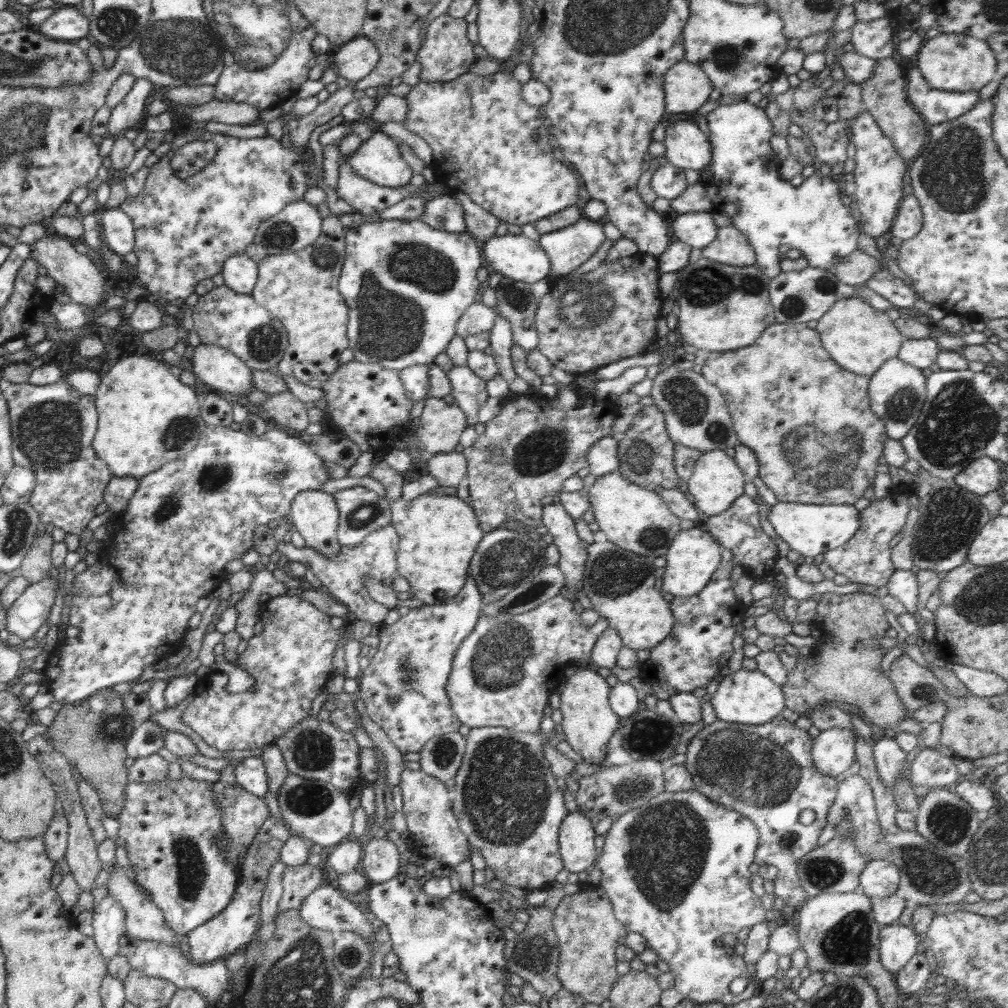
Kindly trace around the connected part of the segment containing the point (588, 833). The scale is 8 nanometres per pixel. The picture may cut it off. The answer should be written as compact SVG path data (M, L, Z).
M579 811L569 812L561 822L558 833L563 868L578 873L595 864L596 844L594 824Z

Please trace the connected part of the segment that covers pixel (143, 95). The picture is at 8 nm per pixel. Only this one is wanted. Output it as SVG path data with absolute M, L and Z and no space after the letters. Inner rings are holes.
M138 78L124 100L112 110L108 123L107 136L119 137L128 129L134 128L142 120L146 108L146 98L157 94L158 86L145 78Z

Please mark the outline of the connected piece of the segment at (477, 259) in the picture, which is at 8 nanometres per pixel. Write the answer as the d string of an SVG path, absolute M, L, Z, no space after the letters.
M410 219L410 220L379 220L378 222L372 222L372 223L362 223L358 227L354 228L348 228L345 232L345 261L340 273L338 288L340 291L340 294L342 295L342 298L345 300L346 305L349 309L348 314L348 326L347 326L347 337L349 340L348 346L349 349L354 353L354 358L356 360L359 360L363 363L378 363L381 364L384 368L390 369L391 371L400 372L401 370L404 370L405 368L408 368L410 366L418 365L418 364L430 364L434 362L434 358L438 356L441 352L446 351L446 347L448 346L448 343L454 336L456 335L456 324L458 324L458 320L460 320L460 316L466 312L466 310L470 307L470 304L473 304L474 298L476 298L476 294L478 294L478 288L480 288L480 285L482 283L476 279L476 272L478 272L478 268L482 268L484 266L484 259L483 259L483 248L481 244L478 244L478 241L474 239L471 235L468 235L467 233L454 233L454 232L448 232L444 230L437 230L436 228L432 228L431 226L426 225L426 223L420 221L419 219Z

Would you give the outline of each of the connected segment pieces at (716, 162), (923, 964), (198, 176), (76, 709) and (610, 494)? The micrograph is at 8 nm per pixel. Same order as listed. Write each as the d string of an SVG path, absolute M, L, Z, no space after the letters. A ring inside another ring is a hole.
M739 101L720 104L705 117L710 130L712 158L709 166L712 174L703 182L704 189L714 205L714 211L724 213L732 219L732 224L748 239L750 247L756 251L755 265L769 279L781 273L781 254L788 248L799 250L810 266L826 270L858 250L859 230L856 220L851 209L842 204L837 180L815 172L796 188L779 176L780 162L769 141L774 134L773 124L763 108L748 101Z
M916 953L895 975L895 984L902 996L923 992L932 975L924 953Z
M198 130L192 135L175 135L171 144L170 150L149 168L144 190L136 198L128 196L119 208L130 218L135 228L133 252L138 257L136 270L141 285L152 295L181 308L186 298L194 293L200 280L220 274L228 257L245 254L245 249L254 243L254 236L260 225L280 213L286 204L303 200L308 188L317 186L315 178L322 174L322 170L314 165L309 152L299 155L291 147L283 147L279 140L270 135L236 138ZM191 140L210 140L217 146L218 152L200 172L180 180L174 176L170 161L176 151Z
M104 689L84 702L64 705L54 723L43 734L44 738L51 741L56 752L63 754L82 778L96 789L105 814L114 819L126 802L126 788L130 780L129 769L124 765L128 758L125 748L136 724L127 715L122 697L110 689Z
M616 470L596 477L588 493L594 518L608 541L652 560L666 556L672 540L680 532L681 520L657 492L631 483Z

